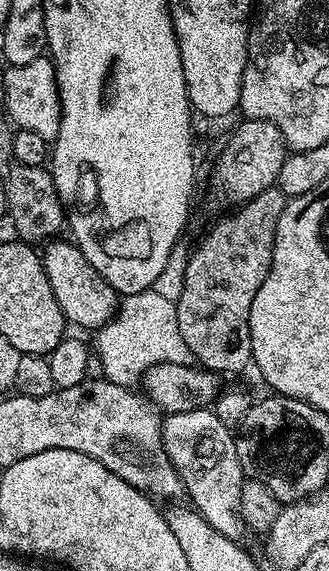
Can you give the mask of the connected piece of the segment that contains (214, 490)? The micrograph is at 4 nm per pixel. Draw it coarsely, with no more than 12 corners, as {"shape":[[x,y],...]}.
{"shape":[[211,407],[165,415],[160,437],[191,507],[245,531],[233,429]]}

